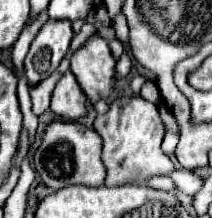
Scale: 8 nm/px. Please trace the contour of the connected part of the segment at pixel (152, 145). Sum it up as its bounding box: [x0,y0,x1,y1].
[94,96,174,186]

